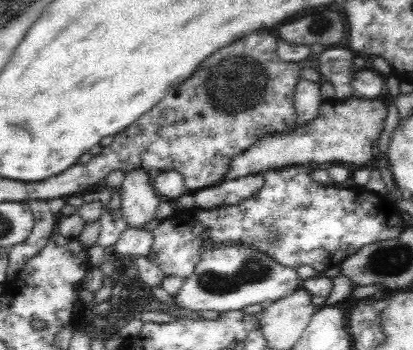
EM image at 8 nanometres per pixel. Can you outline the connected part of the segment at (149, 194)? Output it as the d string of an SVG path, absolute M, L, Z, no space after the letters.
M135 169L125 175L121 189L121 215L129 229L145 228L155 219L161 197L159 197L152 183L149 182L147 171Z

